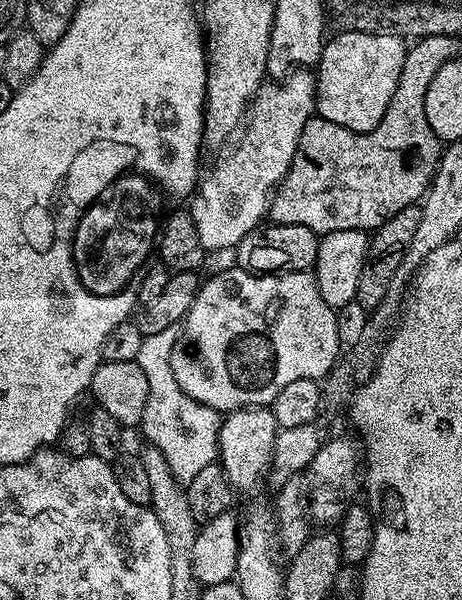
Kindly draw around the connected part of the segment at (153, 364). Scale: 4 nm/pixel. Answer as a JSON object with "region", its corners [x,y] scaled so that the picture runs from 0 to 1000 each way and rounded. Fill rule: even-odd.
{"region":[[[383,545],[353,548],[346,555],[314,560],[301,582],[294,605],[318,627],[318,682],[301,718],[314,723],[312,737],[325,745],[342,745],[361,768],[370,788],[396,808],[409,807],[413,795],[424,795],[448,775],[472,770],[470,737],[478,720],[481,693],[465,682],[405,662],[374,627],[370,588],[387,563]]]}

